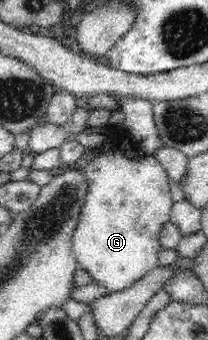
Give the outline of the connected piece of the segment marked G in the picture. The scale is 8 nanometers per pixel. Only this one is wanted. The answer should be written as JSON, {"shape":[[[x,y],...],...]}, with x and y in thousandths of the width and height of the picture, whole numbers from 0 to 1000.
{"shape":[[[567,397],[452,438],[452,474],[404,494],[433,556],[341,703],[341,747],[365,785],[423,803],[442,826],[524,865],[620,850],[764,785],[755,756],[779,729],[764,685],[779,659],[813,650],[837,603],[817,588],[808,515],[745,462],[678,453],[688,465],[659,476],[606,465],[577,438]]]}

